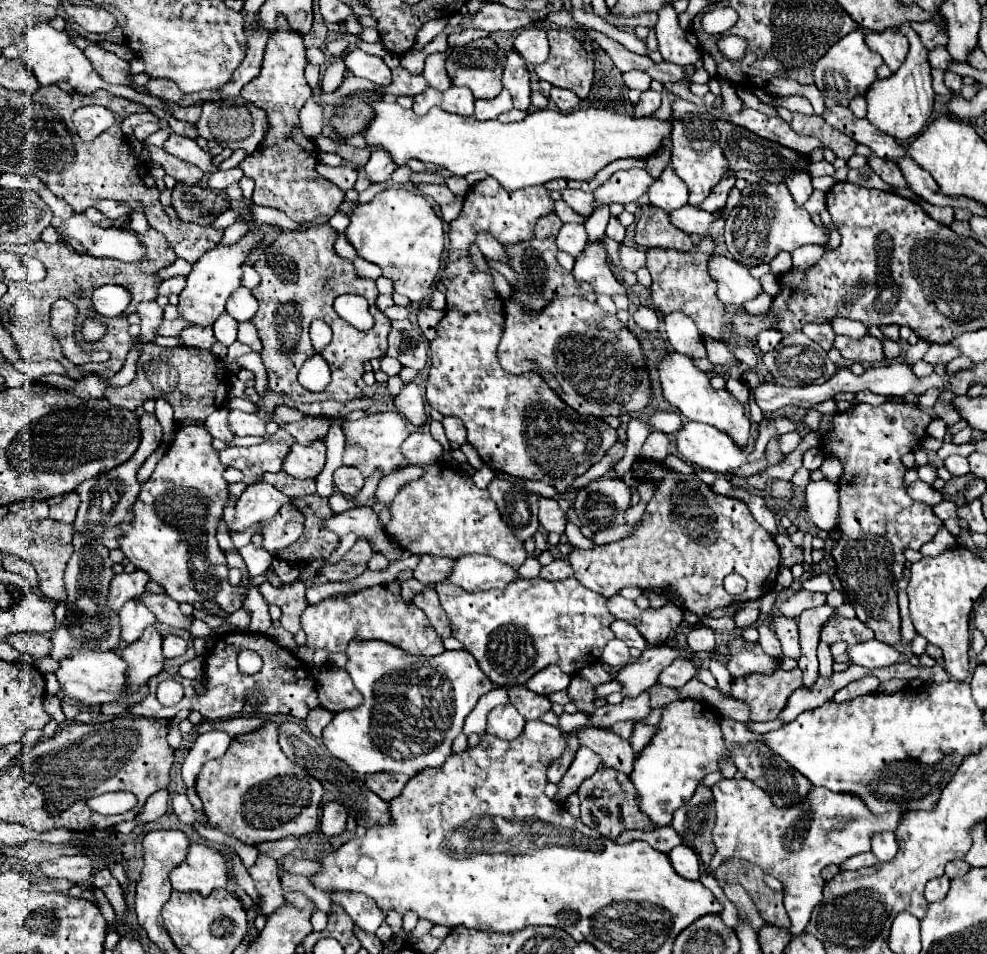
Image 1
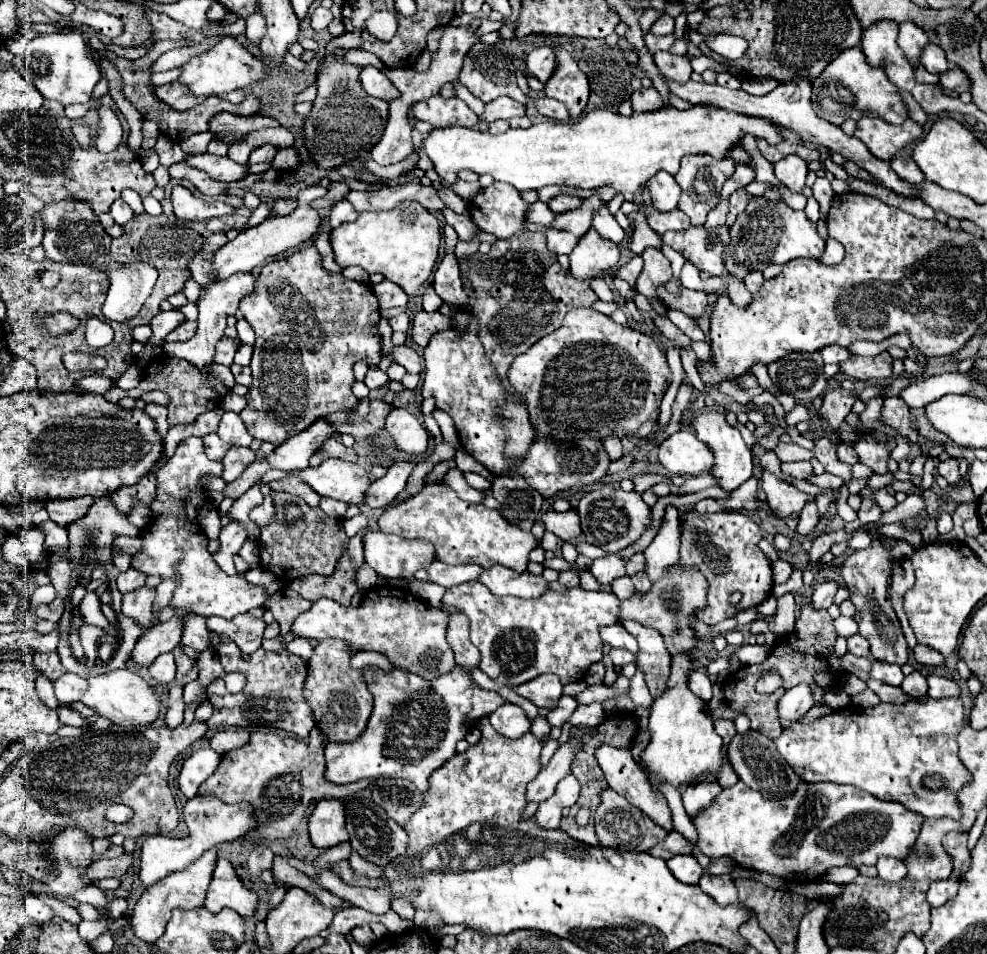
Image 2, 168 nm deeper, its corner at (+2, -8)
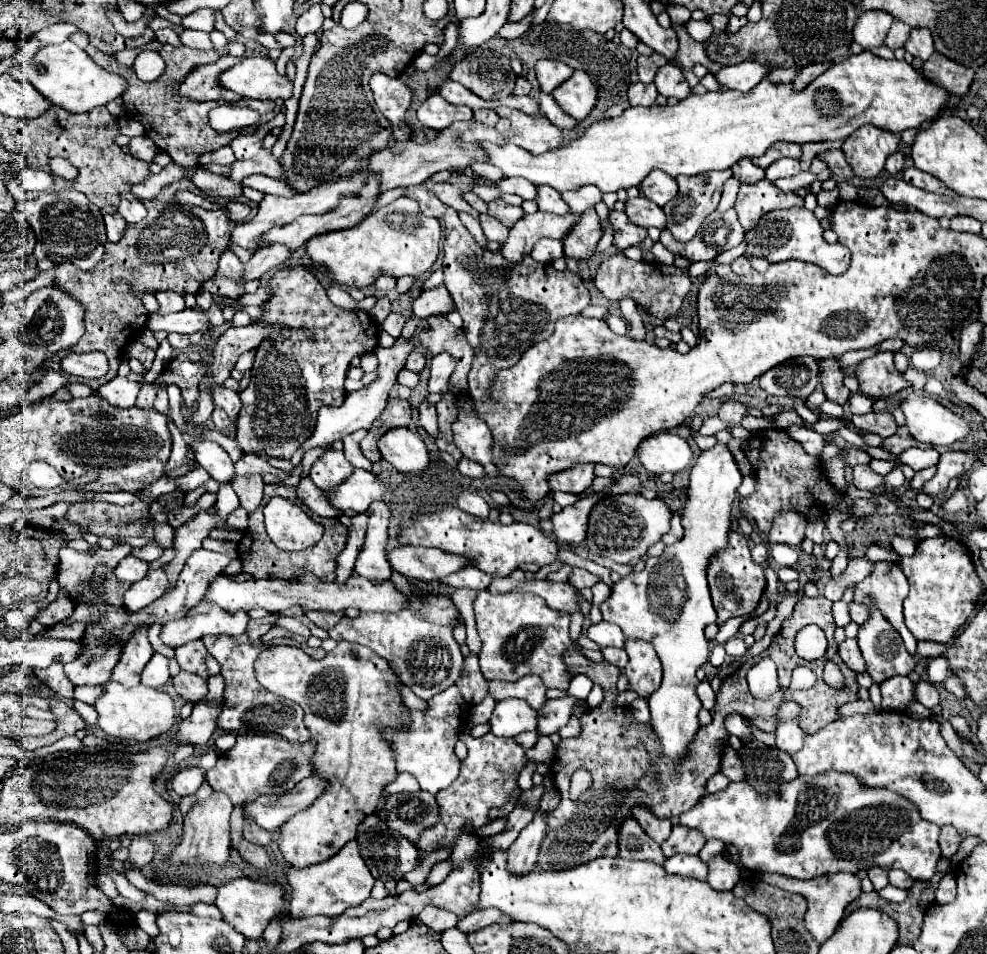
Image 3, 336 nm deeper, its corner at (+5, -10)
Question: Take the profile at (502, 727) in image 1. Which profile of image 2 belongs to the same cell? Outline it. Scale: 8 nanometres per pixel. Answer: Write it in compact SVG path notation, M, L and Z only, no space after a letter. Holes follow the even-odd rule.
M508 703L490 715L490 723L500 735L516 739L516 737L522 737L524 733L530 731L532 719L526 715L526 711L522 707Z

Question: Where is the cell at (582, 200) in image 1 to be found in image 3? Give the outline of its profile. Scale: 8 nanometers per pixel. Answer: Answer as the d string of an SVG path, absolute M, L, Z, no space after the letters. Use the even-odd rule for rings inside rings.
M539 187L539 195L537 195L537 205L541 211L549 211L549 213L557 213L557 215L565 215L569 213L569 205L561 199L561 195L557 191L553 191L551 187Z

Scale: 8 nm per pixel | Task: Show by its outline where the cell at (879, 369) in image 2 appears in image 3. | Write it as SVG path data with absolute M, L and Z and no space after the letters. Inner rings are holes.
M877 353L857 365L855 377L859 381L859 391L871 399L887 399L897 391L909 387L903 375L893 365L893 353Z

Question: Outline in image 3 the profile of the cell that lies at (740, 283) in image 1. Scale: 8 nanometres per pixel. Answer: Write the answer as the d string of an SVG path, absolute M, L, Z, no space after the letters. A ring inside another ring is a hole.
M733 209L725 213L711 213L705 223L699 227L697 235L683 243L677 241L667 229L661 233L661 243L675 255L681 255L689 259L691 263L695 261L715 261L715 257L733 245L739 245L743 241L745 229L741 227L737 213Z

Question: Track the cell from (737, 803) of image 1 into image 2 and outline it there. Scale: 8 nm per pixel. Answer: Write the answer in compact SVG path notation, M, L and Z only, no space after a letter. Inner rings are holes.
M742 781L724 789L706 809L702 809L692 823L698 831L698 849L710 857L728 855L736 863L752 867L762 873L792 879L796 875L824 875L832 867L842 865L876 865L880 857L906 859L916 845L916 837L924 823L924 817L904 809L900 803L888 803L872 797L870 793L852 785L836 785L830 781L802 783L792 797L770 801L758 791L748 789Z

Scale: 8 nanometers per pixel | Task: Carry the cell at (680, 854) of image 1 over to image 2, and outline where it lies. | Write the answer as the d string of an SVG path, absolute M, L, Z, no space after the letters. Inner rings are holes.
M680 855L680 857L672 857L668 861L668 869L672 871L672 875L688 885L694 885L700 881L704 869L702 865L692 857L692 855Z

